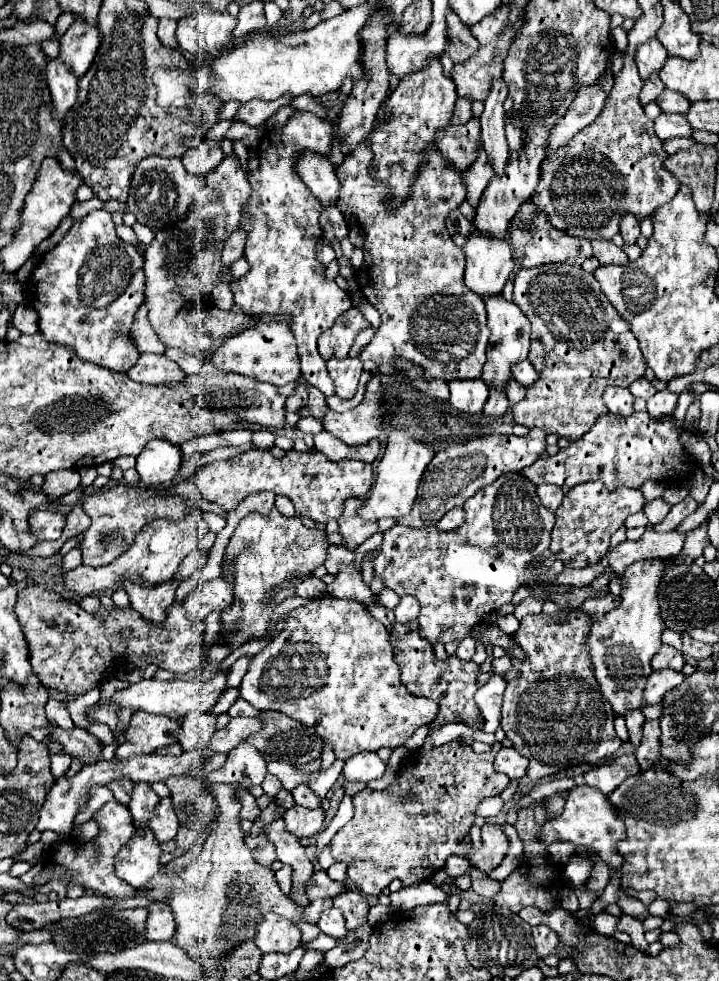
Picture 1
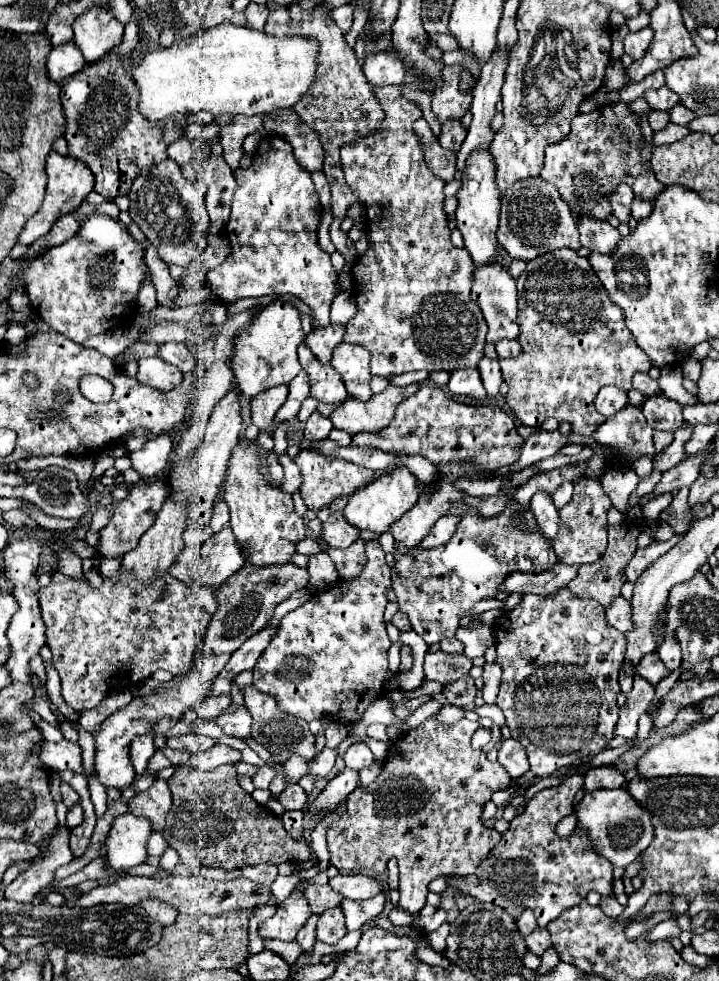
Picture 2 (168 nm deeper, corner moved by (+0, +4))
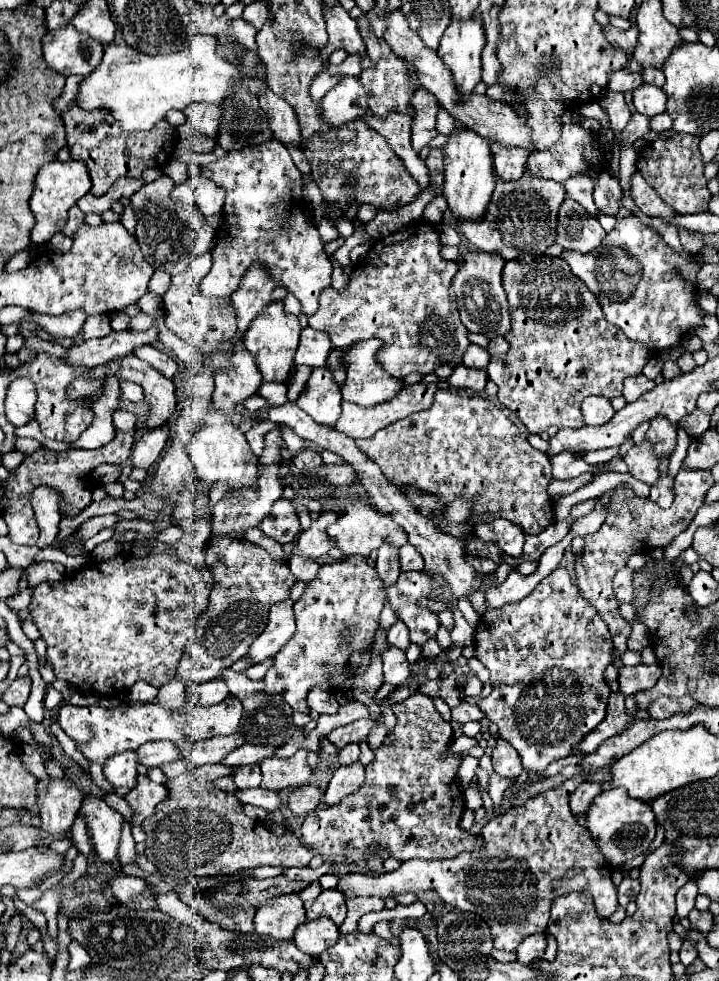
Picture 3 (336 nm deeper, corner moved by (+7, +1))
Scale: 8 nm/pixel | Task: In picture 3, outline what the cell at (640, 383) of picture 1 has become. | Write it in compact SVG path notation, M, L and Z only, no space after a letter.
M637 375L637 377L629 377L625 379L625 389L623 389L623 397L627 399L627 403L637 401L645 391L653 389L655 383L649 381L645 375Z

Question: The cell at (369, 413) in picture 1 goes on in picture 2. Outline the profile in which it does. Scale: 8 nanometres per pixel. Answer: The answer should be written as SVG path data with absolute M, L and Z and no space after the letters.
M410 384L406 388L388 386L384 392L372 396L368 402L348 398L332 412L330 420L334 428L346 430L350 436L358 432L380 432L392 422L396 406L416 394L418 388L420 384Z

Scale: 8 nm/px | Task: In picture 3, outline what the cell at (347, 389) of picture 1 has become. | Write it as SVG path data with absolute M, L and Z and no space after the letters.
M367 339L367 341L357 341L353 343L349 349L343 351L343 363L345 363L345 383L341 385L341 395L345 401L357 403L361 407L373 407L383 403L385 399L391 399L401 387L401 379L395 379L391 375L387 375L381 369L381 363L375 359L375 351L381 347L383 343L379 339Z

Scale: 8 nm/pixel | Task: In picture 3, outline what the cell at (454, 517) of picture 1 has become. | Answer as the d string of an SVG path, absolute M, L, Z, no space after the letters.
M405 543L399 549L399 559L401 559L401 571L423 571L423 557L411 543Z

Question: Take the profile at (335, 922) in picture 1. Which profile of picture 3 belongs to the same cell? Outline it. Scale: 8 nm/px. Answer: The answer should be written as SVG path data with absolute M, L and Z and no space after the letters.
M317 917L313 921L303 923L301 927L297 927L295 931L295 945L311 955L311 957L319 957L323 951L327 951L335 941L339 939L339 931L337 925L333 923L333 919L329 917Z

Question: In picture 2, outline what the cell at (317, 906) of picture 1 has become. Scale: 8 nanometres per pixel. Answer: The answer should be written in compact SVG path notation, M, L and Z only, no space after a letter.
M312 914L312 920L308 920L308 924L296 936L296 942L300 942L304 954L310 954L314 950L314 942L316 942L316 932L314 932L316 920L318 920L318 914Z

